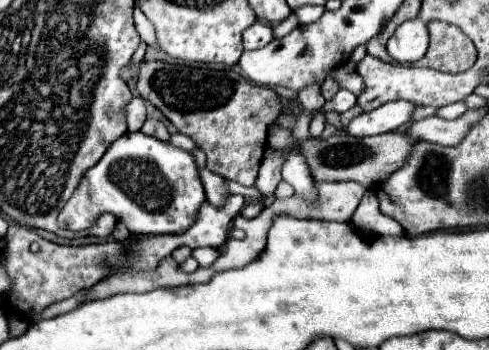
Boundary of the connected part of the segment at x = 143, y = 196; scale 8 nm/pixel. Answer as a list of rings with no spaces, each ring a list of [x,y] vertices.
[[[135,131],[119,137],[105,157],[85,173],[57,221],[63,229],[81,231],[93,225],[101,213],[113,213],[131,233],[181,233],[195,221],[203,201],[205,191],[191,153]]]

